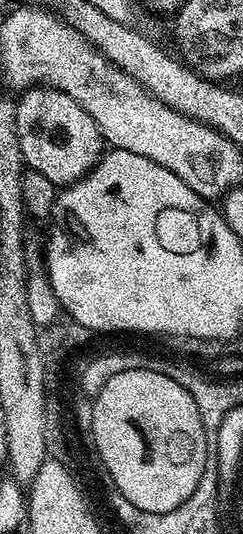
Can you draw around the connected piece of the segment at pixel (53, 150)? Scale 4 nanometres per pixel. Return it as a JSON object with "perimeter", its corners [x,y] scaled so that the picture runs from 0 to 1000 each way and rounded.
{"perimeter":[[[123,163],[66,195],[66,247],[91,272],[91,294],[128,318],[173,324],[235,352],[317,343],[395,315],[436,281],[387,219],[305,182],[218,163]]]}

